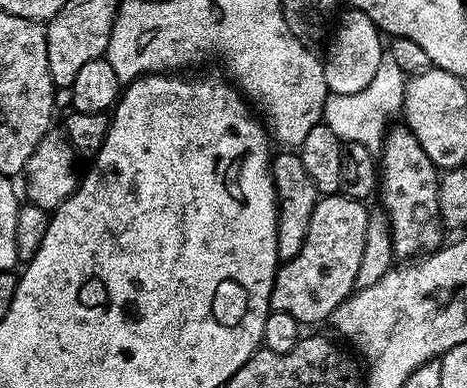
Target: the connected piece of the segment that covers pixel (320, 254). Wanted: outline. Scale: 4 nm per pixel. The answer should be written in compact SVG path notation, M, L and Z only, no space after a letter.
M341 193L322 195L312 209L312 217L308 225L304 243L300 251L291 259L285 260L274 275L274 284L270 294L271 311L288 313L288 317L296 317L299 325L306 323L322 323L331 318L334 310L355 290L355 277L360 269L360 257L364 254L364 237L368 229L371 212L366 211L367 204L361 199L350 199Z

